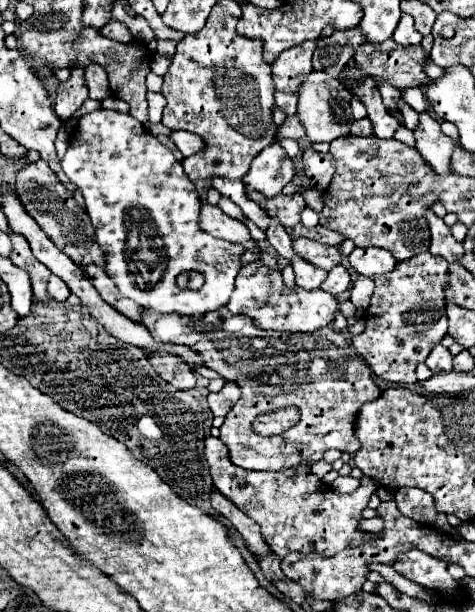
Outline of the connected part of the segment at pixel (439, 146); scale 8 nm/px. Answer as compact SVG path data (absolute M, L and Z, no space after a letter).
M424 111L420 113L420 123L414 129L414 135L416 135L416 149L434 167L434 171L438 175L452 175L454 169L450 159L458 143L442 133L440 123Z

